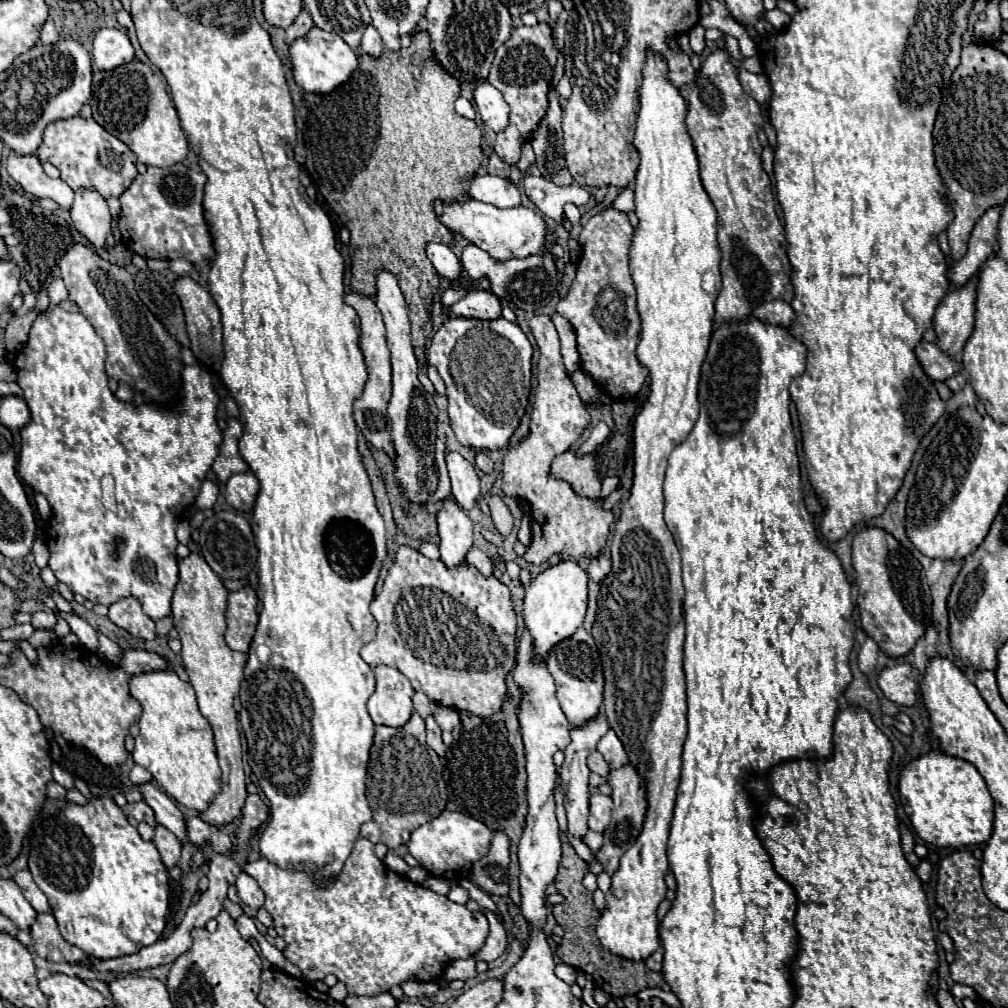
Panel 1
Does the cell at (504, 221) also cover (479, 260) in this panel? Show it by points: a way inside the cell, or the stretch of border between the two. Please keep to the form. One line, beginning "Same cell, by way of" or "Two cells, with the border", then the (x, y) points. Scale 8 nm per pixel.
Two cells, with the border (471, 244), (476, 245), (479, 249), (483, 249), (493, 259), (498, 259), (499, 261), (508, 261), (514, 258), (526, 259), (529, 257)

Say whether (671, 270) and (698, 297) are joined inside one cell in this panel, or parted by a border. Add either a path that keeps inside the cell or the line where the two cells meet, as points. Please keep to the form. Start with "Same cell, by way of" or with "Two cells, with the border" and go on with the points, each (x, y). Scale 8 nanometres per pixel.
Same cell, by way of (683, 285)

